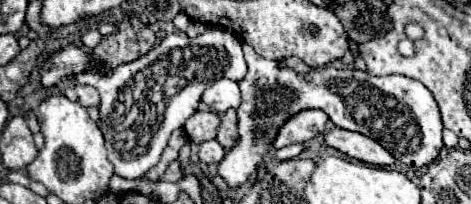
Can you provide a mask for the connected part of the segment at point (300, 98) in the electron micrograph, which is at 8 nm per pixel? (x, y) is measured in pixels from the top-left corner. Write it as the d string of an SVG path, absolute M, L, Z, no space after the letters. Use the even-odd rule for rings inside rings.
M243 42L245 62L249 66L247 76L239 82L241 88L241 106L239 114L239 138L237 144L225 154L219 162L219 176L229 186L241 186L249 176L259 168L263 156L273 148L271 142L275 134L291 114L297 114L305 108L321 108L333 120L337 128L361 132L377 140L395 160L421 168L433 162L441 148L441 114L433 94L411 78L391 74L385 78L375 78L359 70L335 70L323 66L309 74L297 74L291 68L279 68L277 60L267 60L259 56L249 44ZM347 84L357 84L355 92L347 98ZM359 98L359 102L357 102Z

